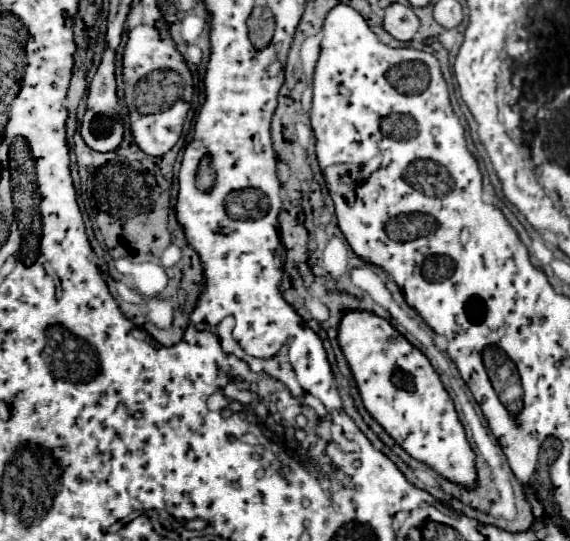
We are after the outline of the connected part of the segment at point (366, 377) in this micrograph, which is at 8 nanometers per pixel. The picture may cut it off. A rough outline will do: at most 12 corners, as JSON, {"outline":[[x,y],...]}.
{"outline":[[349,311],[365,409],[417,461],[475,487],[475,453],[429,359]]}

